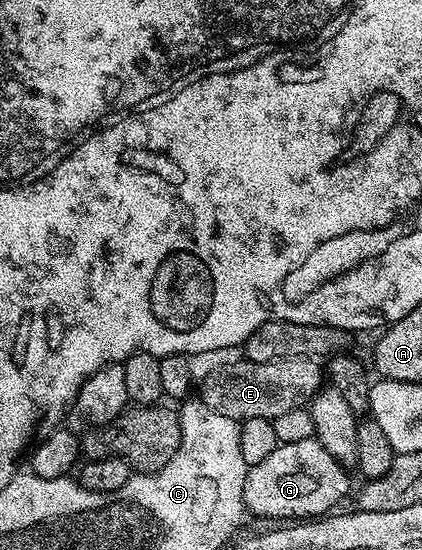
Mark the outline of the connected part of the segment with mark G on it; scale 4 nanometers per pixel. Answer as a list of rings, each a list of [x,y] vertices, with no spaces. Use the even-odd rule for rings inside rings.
[[[316,439],[278,444],[268,459],[249,466],[244,483],[246,508],[258,517],[282,517],[278,519],[310,519],[315,515],[326,515],[349,491],[350,476]]]

